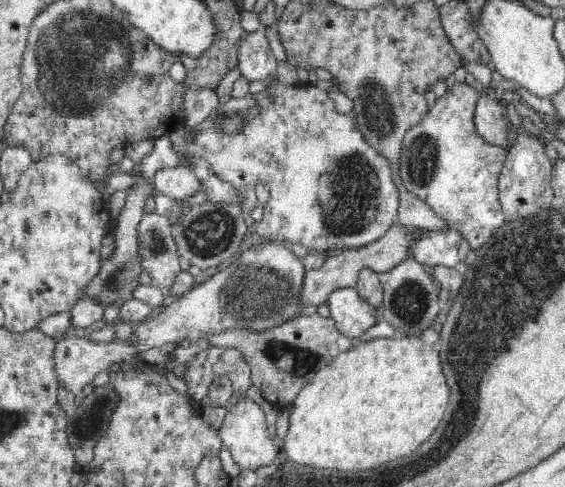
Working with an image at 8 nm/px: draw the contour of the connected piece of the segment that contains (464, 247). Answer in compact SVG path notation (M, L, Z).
M448 227L447 231L422 233L412 244L410 257L430 270L437 265L461 268L470 254L470 244L465 237Z

